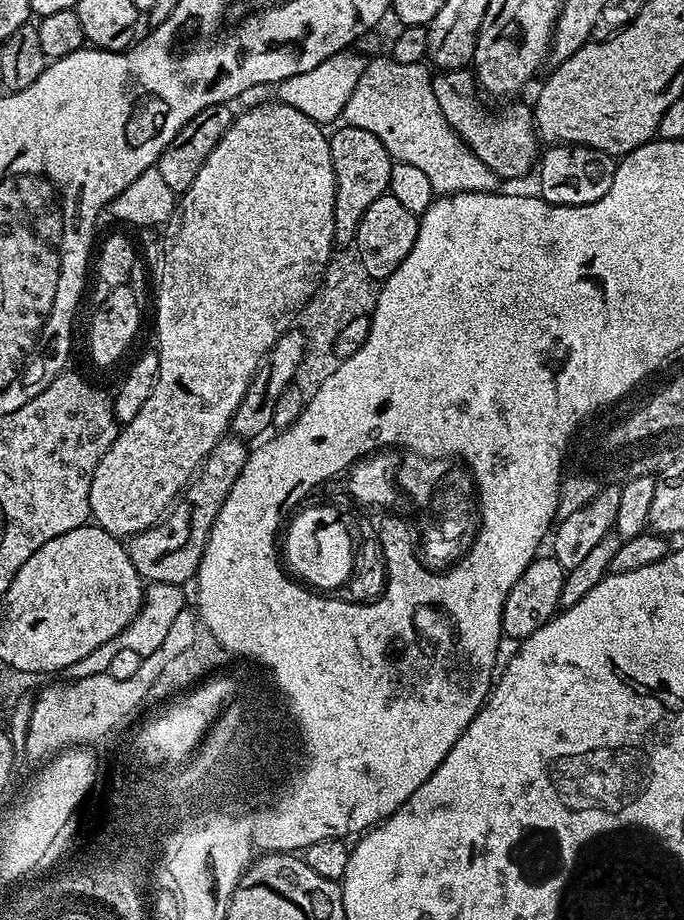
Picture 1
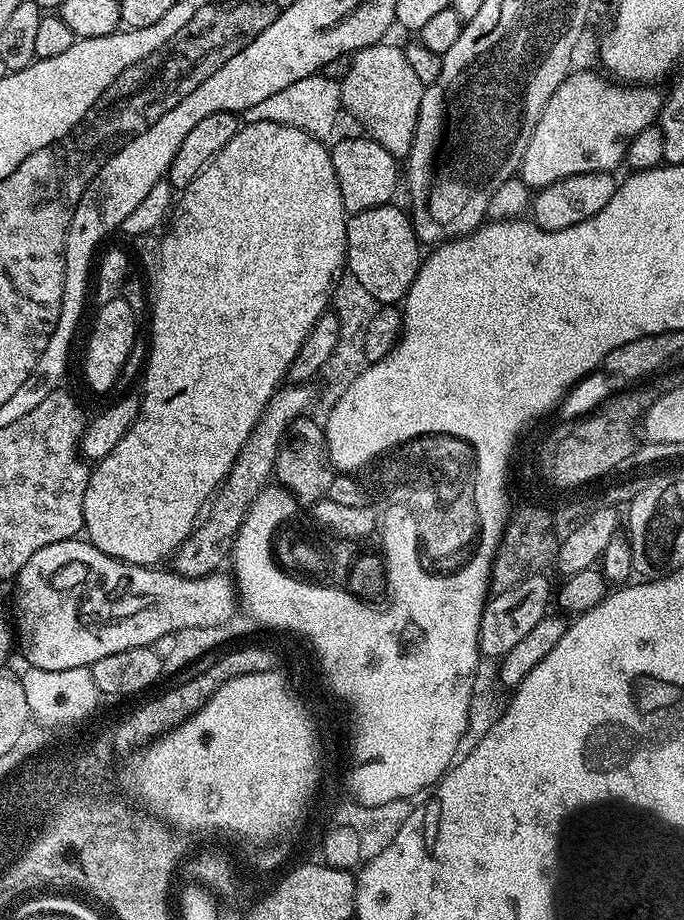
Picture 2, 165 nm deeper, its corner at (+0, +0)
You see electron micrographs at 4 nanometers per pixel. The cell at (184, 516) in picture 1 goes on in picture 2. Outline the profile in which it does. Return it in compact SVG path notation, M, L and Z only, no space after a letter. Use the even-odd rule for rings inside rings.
M292 382L276 389L266 410L262 410L262 418L258 418L250 438L246 438L230 474L216 489L216 494L207 505L202 519L171 557L171 567L180 576L202 578L211 572L219 572L225 567L226 561L231 557L238 530L244 525L250 506L258 498L261 490L269 487L273 479L278 446L282 442L284 432L290 426L290 422L294 422L309 411L308 407L311 404L312 392L303 383Z

